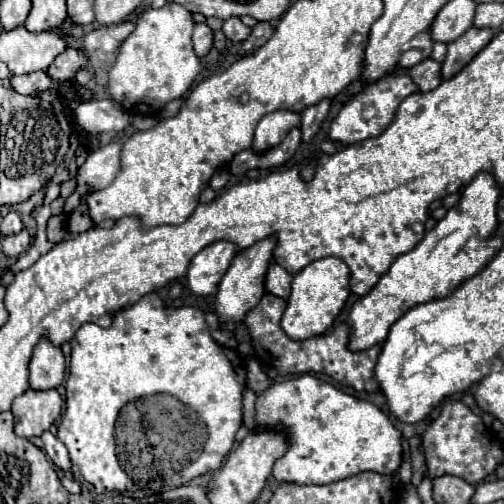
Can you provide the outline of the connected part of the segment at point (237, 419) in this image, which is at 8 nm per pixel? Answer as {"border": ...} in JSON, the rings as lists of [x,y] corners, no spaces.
{"border":[[[148,293],[144,295],[138,303],[122,309],[116,313],[112,327],[104,329],[94,323],[82,325],[76,335],[70,341],[72,345],[72,359],[70,359],[70,377],[66,381],[66,409],[62,413],[58,433],[56,437],[66,445],[72,463],[78,465],[82,477],[90,481],[96,489],[96,493],[108,493],[108,491],[138,491],[138,489],[152,489],[160,491],[164,489],[174,489],[190,479],[216,471],[222,467],[226,455],[234,447],[234,435],[242,427],[242,391],[246,389],[246,367],[238,351],[228,349],[224,345],[218,345],[206,325],[204,313],[198,307],[180,307],[172,309],[166,307],[164,301],[158,297],[158,293]]]}

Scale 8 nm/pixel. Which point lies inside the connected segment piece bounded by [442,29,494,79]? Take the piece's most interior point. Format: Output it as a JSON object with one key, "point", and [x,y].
{"point":[461,51]}

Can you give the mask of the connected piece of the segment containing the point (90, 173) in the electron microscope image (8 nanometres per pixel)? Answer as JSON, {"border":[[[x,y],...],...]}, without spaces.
{"border":[[[112,141],[106,147],[88,155],[84,165],[78,167],[74,199],[86,195],[92,189],[98,191],[98,189],[104,189],[106,185],[110,185],[110,181],[114,181],[118,169],[120,169],[120,143]]]}

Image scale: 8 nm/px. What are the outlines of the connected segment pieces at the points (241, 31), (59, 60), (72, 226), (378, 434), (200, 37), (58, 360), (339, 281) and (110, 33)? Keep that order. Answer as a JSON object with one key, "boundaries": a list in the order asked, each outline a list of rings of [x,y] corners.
{"boundaries":[[[[238,17],[226,19],[224,25],[222,25],[222,31],[224,31],[224,35],[226,35],[232,43],[242,43],[242,41],[246,41],[248,35],[252,33],[252,29],[246,27]]],[[[66,49],[62,55],[56,57],[56,61],[50,65],[48,73],[54,81],[68,81],[74,79],[80,69],[88,65],[88,57],[78,49]]],[[[84,201],[78,205],[78,209],[76,209],[74,213],[68,215],[66,223],[68,223],[68,229],[74,231],[74,233],[82,233],[82,231],[94,227],[94,223],[92,223],[92,221],[88,219],[88,215],[86,215],[86,205],[84,205]]],[[[314,375],[274,383],[260,393],[256,401],[256,427],[284,429],[288,433],[290,447],[272,469],[276,481],[326,485],[362,471],[390,475],[402,461],[402,431],[382,409]]],[[[198,23],[194,27],[192,33],[192,41],[194,41],[194,51],[198,57],[208,55],[208,51],[212,49],[212,41],[214,41],[214,31],[206,25],[206,23]]],[[[42,339],[34,347],[34,355],[30,359],[30,387],[34,391],[58,389],[58,385],[64,381],[64,373],[66,363],[62,351]]],[[[324,257],[310,263],[306,269],[294,275],[292,293],[288,297],[288,307],[282,315],[282,329],[290,339],[302,341],[316,335],[322,335],[342,311],[346,299],[350,295],[350,269],[338,257]]],[[[124,21],[90,31],[84,37],[84,51],[90,57],[90,65],[94,67],[94,79],[98,85],[108,85],[108,71],[118,57],[120,45],[132,31],[134,25],[130,21]]]]}

